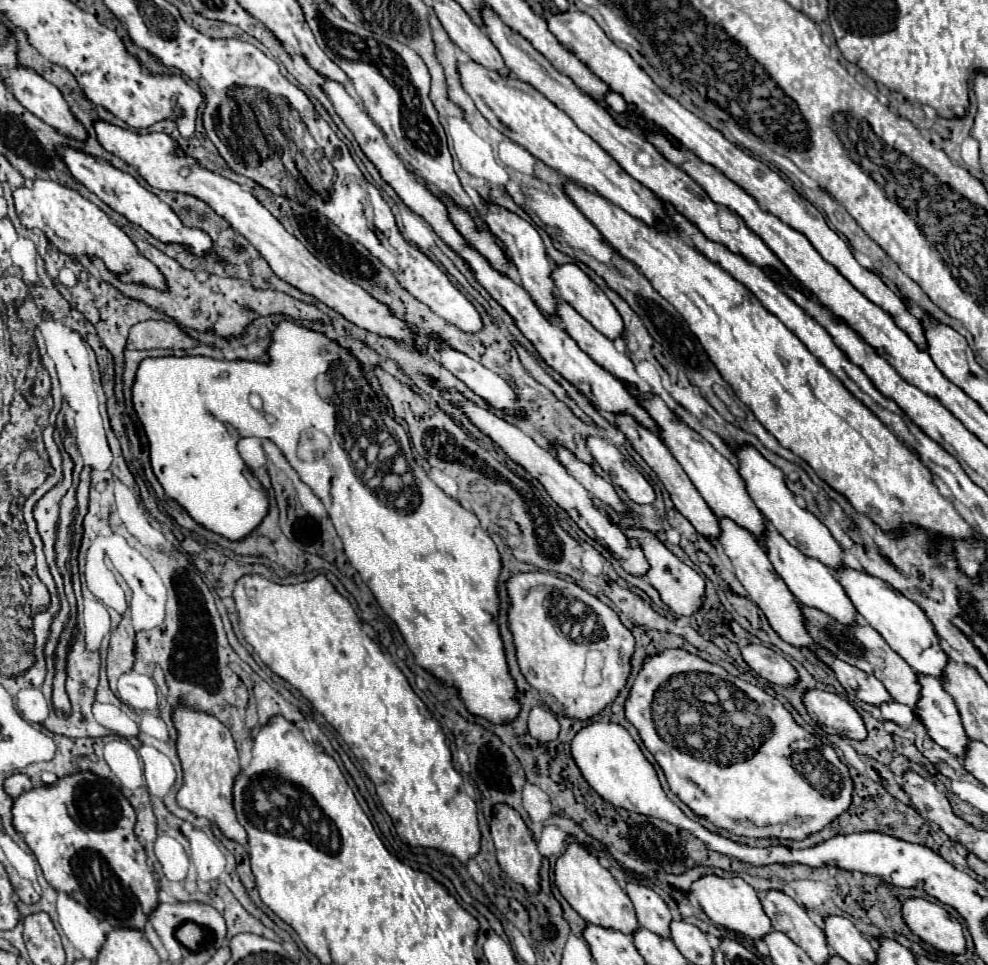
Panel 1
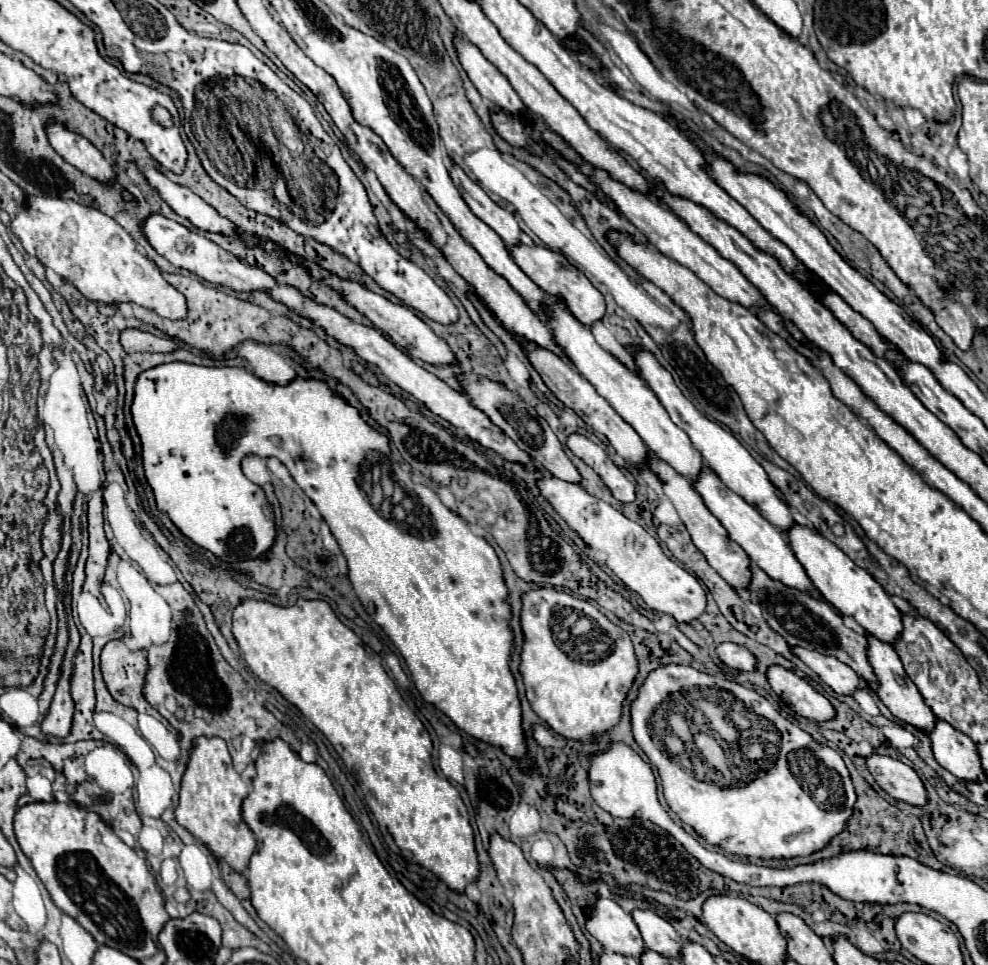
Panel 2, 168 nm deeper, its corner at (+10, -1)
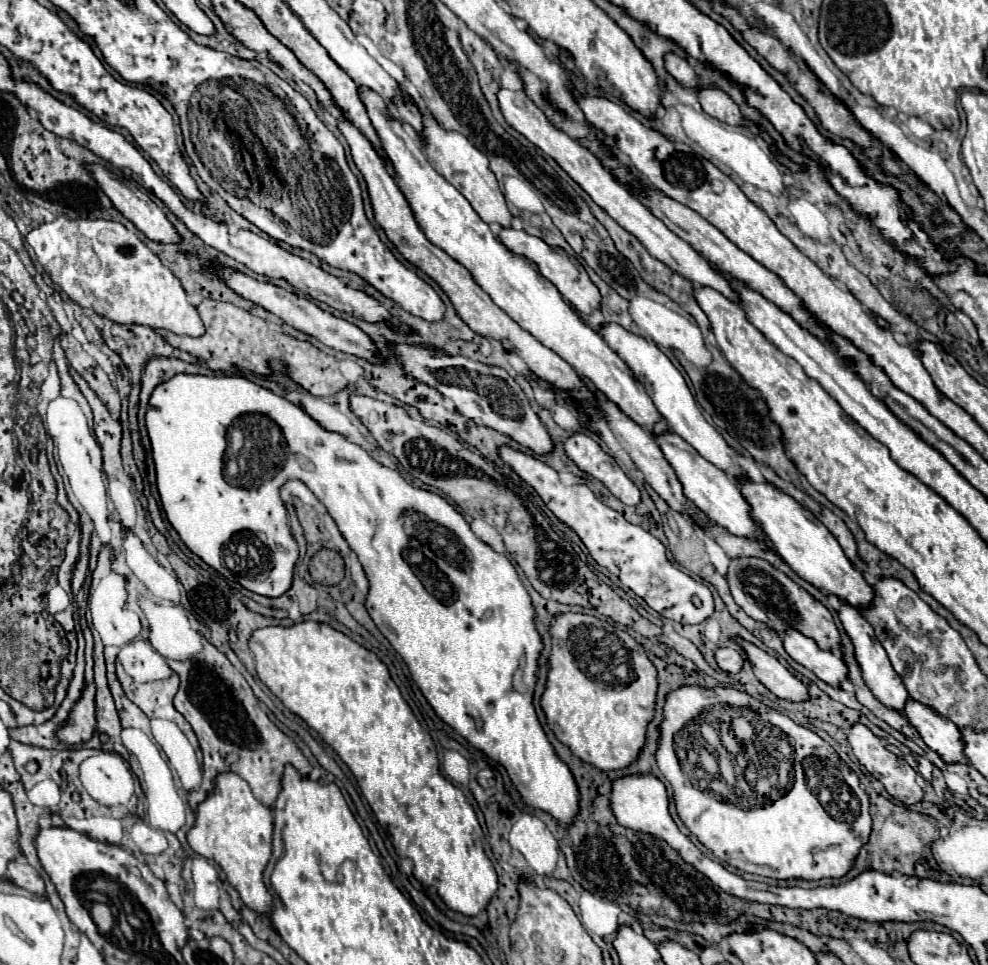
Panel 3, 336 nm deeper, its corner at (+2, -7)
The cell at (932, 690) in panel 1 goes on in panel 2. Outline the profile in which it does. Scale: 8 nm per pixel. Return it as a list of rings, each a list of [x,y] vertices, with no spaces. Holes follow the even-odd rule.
[[[866,635],[868,637],[868,659],[870,659],[870,665],[874,667],[874,673],[878,677],[878,685],[876,685],[876,695],[880,697],[880,701],[892,711],[892,715],[924,733],[930,733],[934,731],[934,711],[930,711],[930,707],[926,707],[924,699],[922,699],[922,693],[918,691],[918,687],[914,687],[914,681],[906,675],[904,667],[902,667],[902,661],[898,659],[898,653],[894,651],[894,647],[890,643],[882,643],[878,641],[876,637],[872,635]]]

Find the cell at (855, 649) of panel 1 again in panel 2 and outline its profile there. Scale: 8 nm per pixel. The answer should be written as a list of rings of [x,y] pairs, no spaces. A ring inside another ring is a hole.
[[[752,563],[752,583],[748,587],[748,593],[750,593],[750,599],[760,605],[762,615],[768,621],[768,625],[776,633],[780,633],[788,641],[788,645],[800,645],[806,649],[814,649],[822,655],[832,655],[838,661],[852,667],[870,685],[878,683],[878,679],[874,679],[874,669],[870,667],[870,661],[866,659],[866,647],[868,647],[866,635],[856,633],[850,627],[846,627],[842,617],[834,611],[834,607],[830,603],[814,599],[810,595],[804,595],[796,589],[782,585],[780,581],[770,579],[754,563]]]

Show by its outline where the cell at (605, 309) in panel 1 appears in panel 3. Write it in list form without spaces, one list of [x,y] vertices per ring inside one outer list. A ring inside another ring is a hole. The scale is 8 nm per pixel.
[[[512,227],[500,229],[500,241],[502,241],[510,251],[532,259],[532,261],[538,265],[538,271],[542,273],[542,277],[546,277],[546,279],[566,297],[566,301],[570,301],[582,315],[590,315],[596,307],[600,307],[600,293],[598,293],[596,285],[588,279],[584,267],[582,267],[578,261],[574,261],[564,249],[560,249],[560,247],[550,247],[550,245],[546,245],[540,237],[528,235],[526,231],[518,231],[518,229],[512,229]]]

